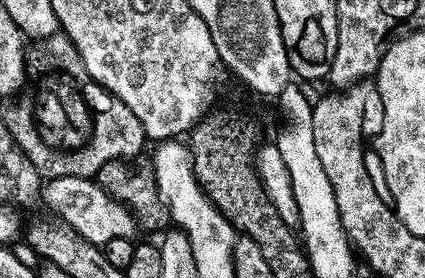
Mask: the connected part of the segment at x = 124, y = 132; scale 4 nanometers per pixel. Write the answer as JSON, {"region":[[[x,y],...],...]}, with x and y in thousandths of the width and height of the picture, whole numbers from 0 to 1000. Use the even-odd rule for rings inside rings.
{"region":[[[214,284],[188,320],[207,392],[216,403],[216,439],[209,453],[209,518],[205,529],[184,522],[172,536],[151,536],[139,550],[148,561],[148,590],[139,590],[144,637],[200,637],[216,644],[249,583],[325,565],[336,525],[346,518],[339,460],[301,385],[282,367],[264,331]]]}

